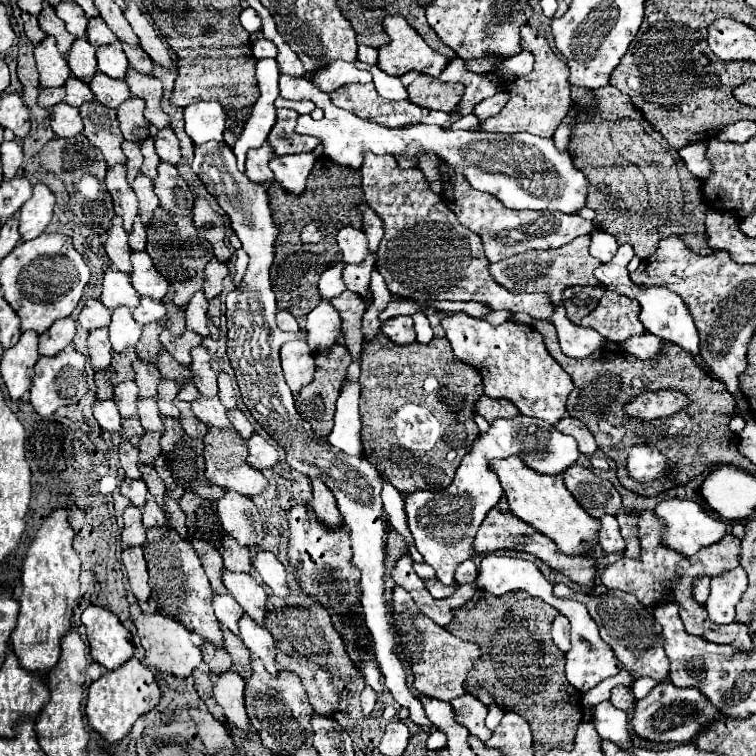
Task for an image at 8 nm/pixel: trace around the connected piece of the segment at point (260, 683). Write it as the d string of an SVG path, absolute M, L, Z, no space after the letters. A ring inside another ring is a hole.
M252 655L252 677L250 681L246 679L244 701L250 723L256 727L266 747L272 751L280 751L280 747L312 747L310 717L314 711L300 679L294 673L282 669L276 675L270 675L258 657Z

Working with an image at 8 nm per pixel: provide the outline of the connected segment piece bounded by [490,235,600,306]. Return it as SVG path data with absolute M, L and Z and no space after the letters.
M582 235L558 249L546 249L546 251L526 251L518 253L510 259L490 263L490 275L498 285L512 293L548 293L553 294L553 303L557 306L563 305L562 292L575 285L598 285L594 279L594 269L600 265L598 259L594 259L588 253L590 235Z

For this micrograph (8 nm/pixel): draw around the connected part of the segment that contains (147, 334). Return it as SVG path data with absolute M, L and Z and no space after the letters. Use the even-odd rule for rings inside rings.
M158 323L144 325L142 337L140 337L138 345L136 345L136 353L140 355L140 359L156 363L156 357L162 351L162 343L158 341L160 333L162 333L162 325L158 325Z

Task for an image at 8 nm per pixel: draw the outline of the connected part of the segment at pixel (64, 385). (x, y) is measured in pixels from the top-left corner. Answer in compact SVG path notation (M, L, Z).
M74 347L64 349L62 353L58 353L58 357L40 357L34 371L34 383L30 389L30 403L34 407L34 411L40 417L50 417L52 413L56 413L58 407L70 405L78 399L82 399L88 391L86 387L86 357L82 353L78 353Z

